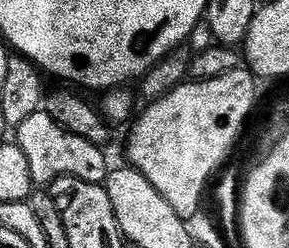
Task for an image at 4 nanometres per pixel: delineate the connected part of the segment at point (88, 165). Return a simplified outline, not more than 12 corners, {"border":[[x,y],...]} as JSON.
{"border":[[44,111],[17,125],[35,186],[61,177],[102,185],[103,146]]}

